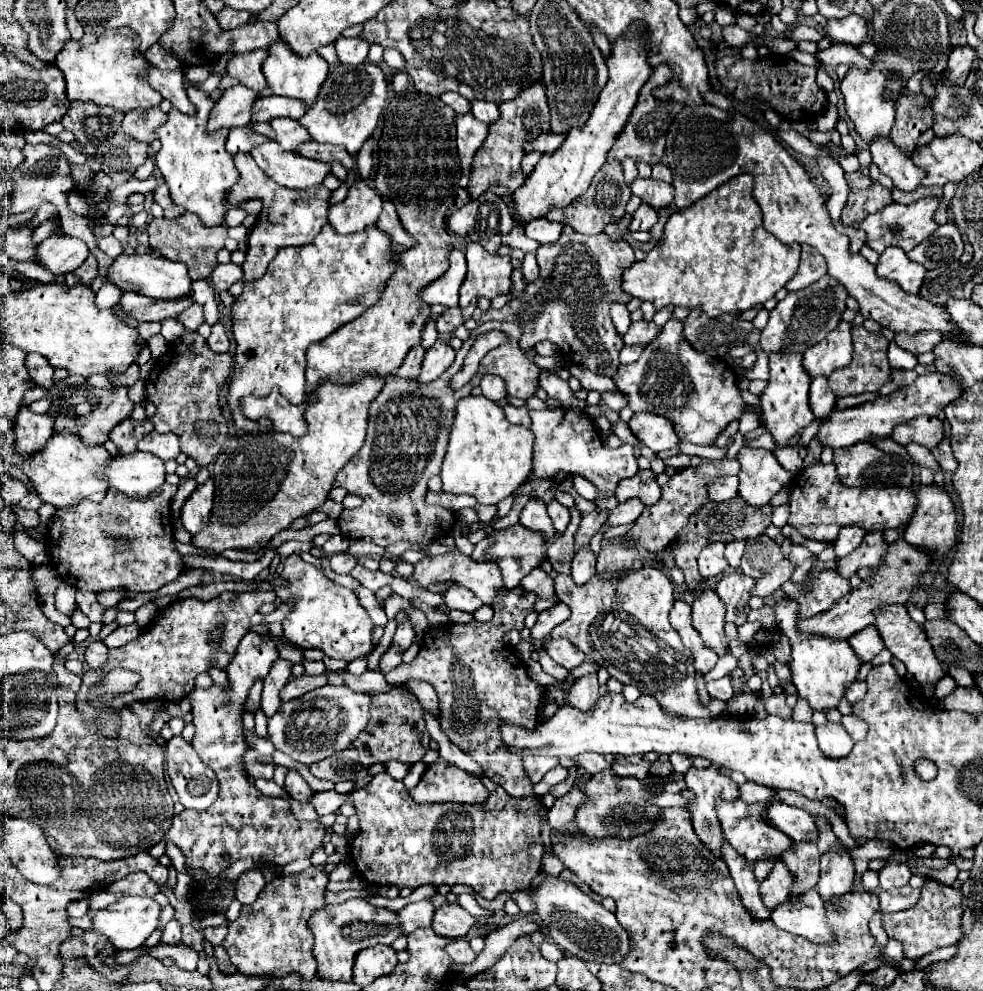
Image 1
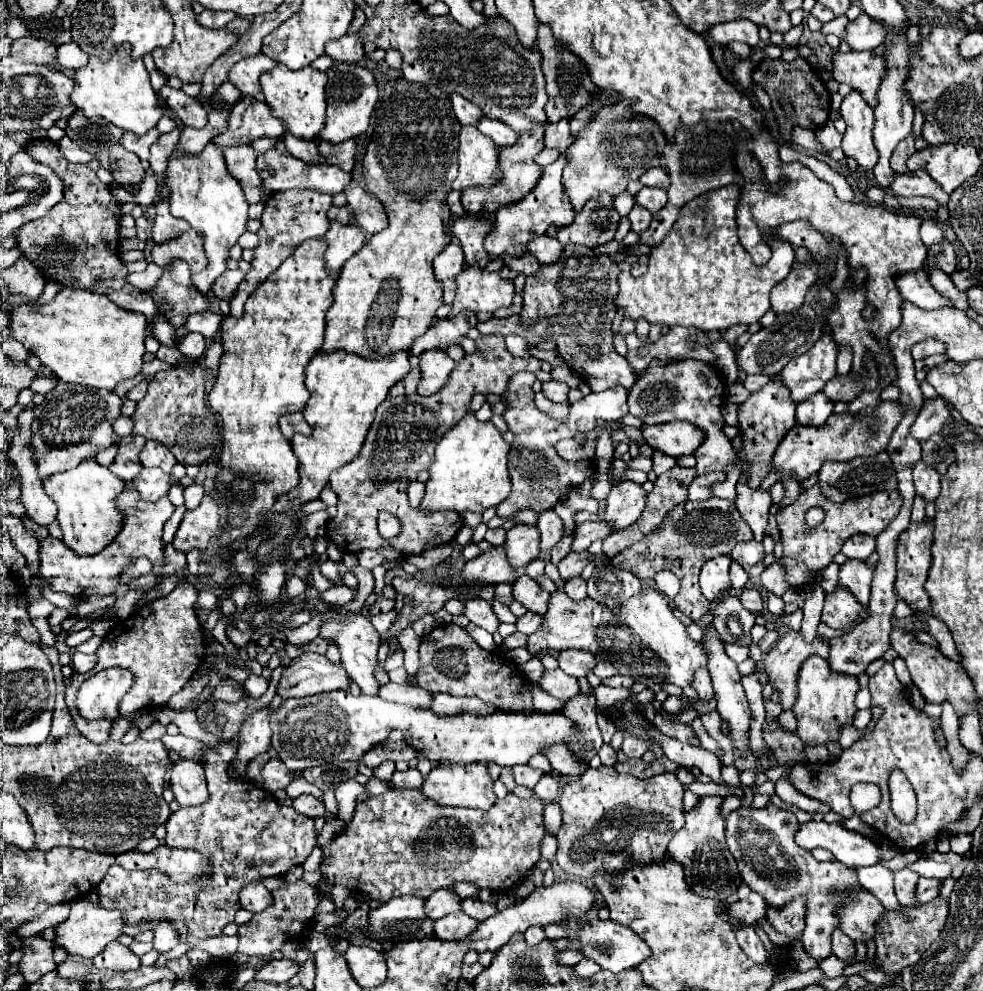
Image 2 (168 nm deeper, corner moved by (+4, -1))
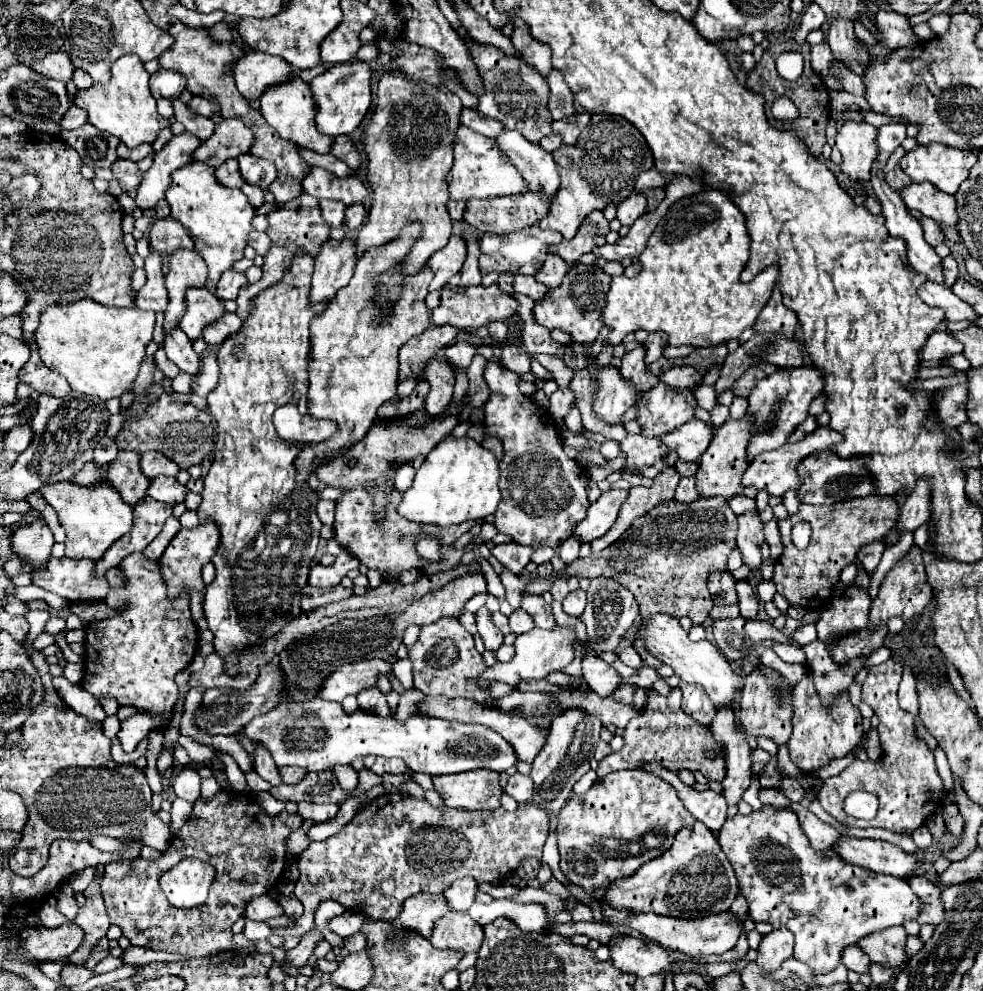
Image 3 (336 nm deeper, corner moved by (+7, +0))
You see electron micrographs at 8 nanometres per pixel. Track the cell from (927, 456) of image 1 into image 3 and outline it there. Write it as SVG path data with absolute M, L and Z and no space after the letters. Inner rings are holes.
M919 481L903 505L903 511L899 517L899 531L905 531L905 529L915 531L919 525L927 523L929 517L931 517L929 485L925 485L925 481Z

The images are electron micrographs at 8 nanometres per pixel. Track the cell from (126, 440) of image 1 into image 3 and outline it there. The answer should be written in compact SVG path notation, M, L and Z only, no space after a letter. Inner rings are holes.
M119 451L119 455L107 465L105 479L115 485L123 501L135 505L145 497L149 479L141 473L141 455L137 451Z

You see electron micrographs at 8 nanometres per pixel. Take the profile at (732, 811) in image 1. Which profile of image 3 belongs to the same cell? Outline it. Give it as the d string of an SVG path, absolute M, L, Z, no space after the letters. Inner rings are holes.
M767 807L767 811L753 811L751 815L737 813L725 821L717 833L717 839L737 873L739 891L749 903L749 917L755 923L763 921L773 925L773 929L787 927L795 935L793 957L807 963L813 973L831 973L839 965L841 951L847 945L855 945L869 933L887 929L891 925L903 925L903 921L917 919L919 915L921 903L907 881L843 863L833 849L825 853L815 851L799 827L799 819L793 811Z

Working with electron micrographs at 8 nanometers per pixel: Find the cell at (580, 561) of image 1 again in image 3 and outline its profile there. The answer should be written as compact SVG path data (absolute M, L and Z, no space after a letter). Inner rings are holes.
M577 589L577 591L573 591L573 593L569 593L569 595L565 597L565 601L563 601L563 611L565 611L567 615L571 615L571 617L581 617L583 609L585 609L585 591Z

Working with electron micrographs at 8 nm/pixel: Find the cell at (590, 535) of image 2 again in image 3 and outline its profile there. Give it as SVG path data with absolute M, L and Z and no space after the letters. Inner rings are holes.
M571 535L565 543L559 545L559 557L563 559L565 565L573 563L579 557L579 547L581 547L581 539L575 535Z

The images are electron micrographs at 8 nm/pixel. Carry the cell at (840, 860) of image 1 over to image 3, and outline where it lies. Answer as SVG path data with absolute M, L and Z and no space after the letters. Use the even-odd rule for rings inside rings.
M895 925L893 929L871 933L857 945L861 947L863 953L867 953L871 961L899 969L905 963L905 937L907 937L905 929L901 925Z

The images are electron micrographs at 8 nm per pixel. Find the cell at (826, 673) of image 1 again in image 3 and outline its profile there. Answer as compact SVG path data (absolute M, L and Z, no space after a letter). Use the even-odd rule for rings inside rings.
M807 669L807 673L803 675L803 679L795 685L795 691L793 691L793 711L795 711L795 715L793 715L793 733L791 733L791 737L789 737L789 751L791 751L791 761L793 761L799 769L803 769L805 773L813 773L815 769L819 769L819 767L827 765L831 759L835 759L835 757L845 757L847 753L855 751L855 749L857 749L857 745L859 745L859 741L861 741L861 737L863 737L861 713L859 713L859 709L857 709L855 705L851 705L851 701L849 701L849 691L841 693L841 697L837 697L837 701L833 701L833 709L825 709L825 705L821 705L821 699L817 697L817 689L813 689L813 673L809 673L809 669Z

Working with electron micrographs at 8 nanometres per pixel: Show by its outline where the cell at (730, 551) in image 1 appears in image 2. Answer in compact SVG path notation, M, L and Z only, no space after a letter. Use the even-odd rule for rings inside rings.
M732 562L732 566L730 566L730 578L732 578L732 588L736 588L736 590L742 590L742 588L746 588L746 584L748 584L748 574L738 566L738 562Z

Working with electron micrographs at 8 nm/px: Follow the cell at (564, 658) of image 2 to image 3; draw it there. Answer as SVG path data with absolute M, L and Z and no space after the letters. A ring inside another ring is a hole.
M583 653L583 657L581 657L581 677L601 697L611 695L617 687L623 685L621 675L593 653Z

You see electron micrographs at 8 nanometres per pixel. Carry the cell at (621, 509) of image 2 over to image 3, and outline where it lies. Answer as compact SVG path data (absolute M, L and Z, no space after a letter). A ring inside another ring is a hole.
M609 489L601 493L601 497L589 507L587 517L575 527L573 535L581 537L583 543L591 543L599 539L617 521L619 509L627 501L627 495L629 491L623 491L623 489Z

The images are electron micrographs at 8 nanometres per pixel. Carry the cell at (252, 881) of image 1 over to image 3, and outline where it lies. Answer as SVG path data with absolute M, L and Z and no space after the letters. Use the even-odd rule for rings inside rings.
M269 893L253 897L245 907L245 917L253 921L267 921L271 917L279 917L281 913L283 913L281 905Z

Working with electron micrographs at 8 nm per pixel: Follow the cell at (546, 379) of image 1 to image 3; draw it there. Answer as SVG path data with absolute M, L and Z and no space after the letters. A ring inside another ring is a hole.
M559 387L559 389L557 389L555 393L551 393L551 397L549 397L549 403L551 403L549 413L551 413L555 419L563 419L563 417L567 415L569 407L573 405L573 401L575 401L575 397L573 397L571 389L569 389L569 387Z

